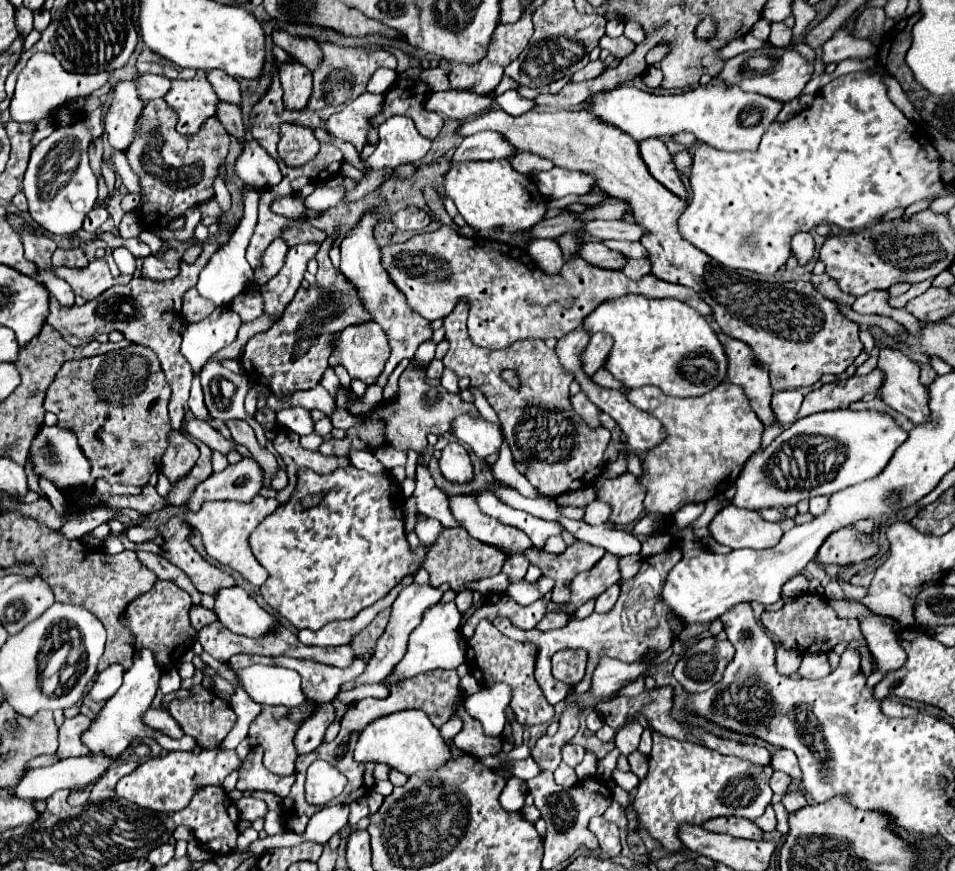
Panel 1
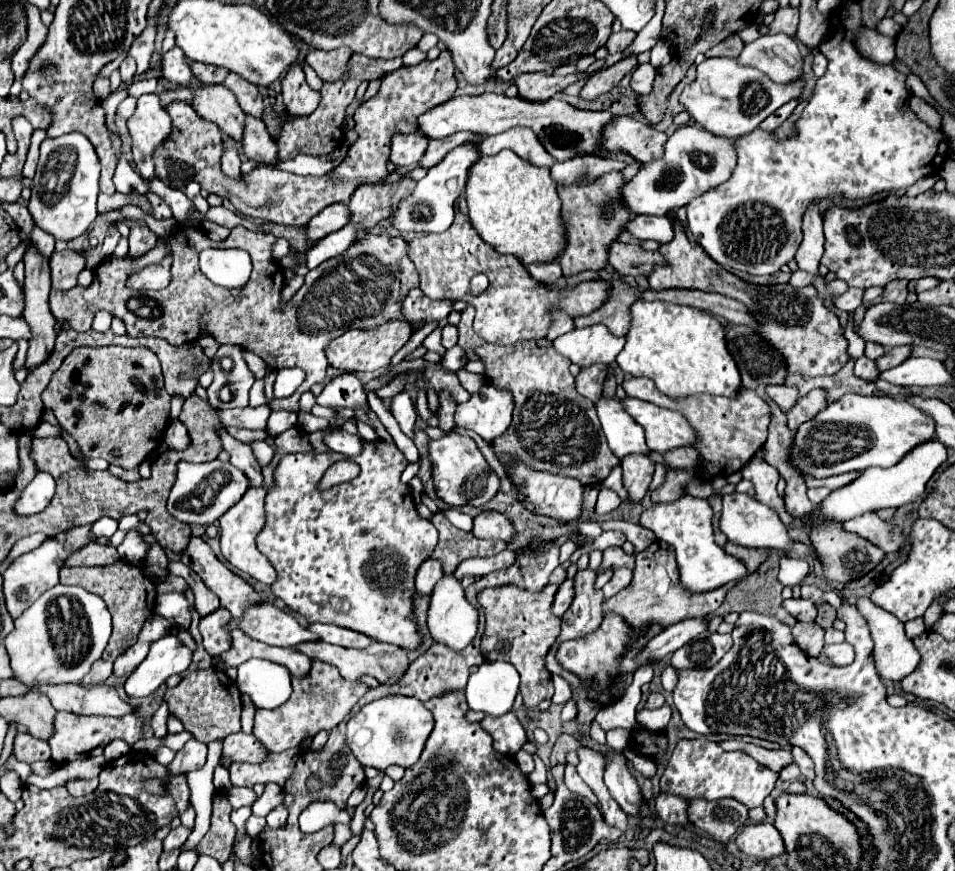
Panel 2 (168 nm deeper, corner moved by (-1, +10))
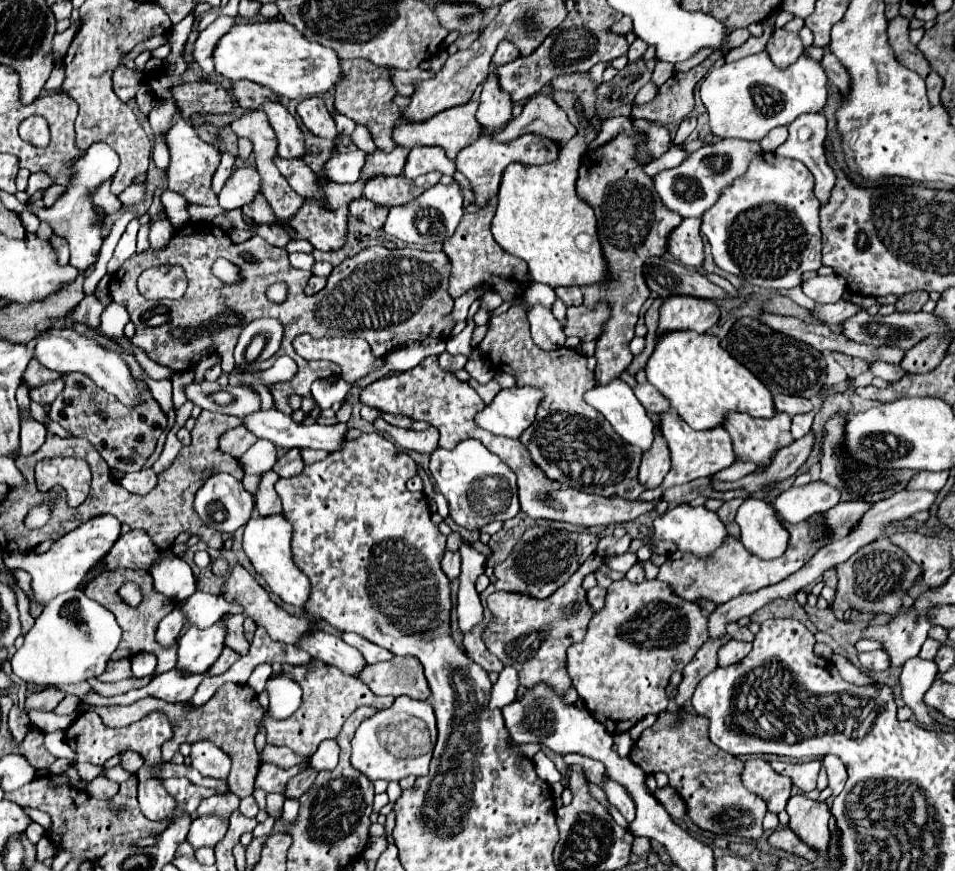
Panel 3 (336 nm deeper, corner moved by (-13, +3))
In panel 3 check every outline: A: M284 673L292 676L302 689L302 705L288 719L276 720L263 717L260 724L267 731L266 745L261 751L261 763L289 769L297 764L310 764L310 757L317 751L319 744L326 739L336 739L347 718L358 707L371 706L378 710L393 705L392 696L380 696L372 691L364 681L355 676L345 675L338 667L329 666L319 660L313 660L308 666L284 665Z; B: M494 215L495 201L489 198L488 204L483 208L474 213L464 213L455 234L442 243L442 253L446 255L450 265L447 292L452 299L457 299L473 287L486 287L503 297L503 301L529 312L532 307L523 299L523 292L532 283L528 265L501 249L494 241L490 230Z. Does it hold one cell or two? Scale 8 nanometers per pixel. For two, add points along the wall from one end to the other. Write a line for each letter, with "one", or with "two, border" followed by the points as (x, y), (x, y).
A: two, border (266, 743), (284, 745), (300, 756), (309, 758)
B: one

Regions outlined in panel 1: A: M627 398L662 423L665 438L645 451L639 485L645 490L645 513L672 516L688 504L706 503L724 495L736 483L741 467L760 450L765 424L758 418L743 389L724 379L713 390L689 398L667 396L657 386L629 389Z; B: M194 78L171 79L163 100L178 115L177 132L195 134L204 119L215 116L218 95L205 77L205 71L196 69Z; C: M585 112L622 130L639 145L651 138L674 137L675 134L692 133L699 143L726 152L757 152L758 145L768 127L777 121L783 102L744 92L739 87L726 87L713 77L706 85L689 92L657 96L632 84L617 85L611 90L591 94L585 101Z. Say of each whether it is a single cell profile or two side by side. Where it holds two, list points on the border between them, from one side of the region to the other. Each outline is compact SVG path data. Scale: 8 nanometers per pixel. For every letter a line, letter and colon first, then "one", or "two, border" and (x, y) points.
A: one
B: one
C: one

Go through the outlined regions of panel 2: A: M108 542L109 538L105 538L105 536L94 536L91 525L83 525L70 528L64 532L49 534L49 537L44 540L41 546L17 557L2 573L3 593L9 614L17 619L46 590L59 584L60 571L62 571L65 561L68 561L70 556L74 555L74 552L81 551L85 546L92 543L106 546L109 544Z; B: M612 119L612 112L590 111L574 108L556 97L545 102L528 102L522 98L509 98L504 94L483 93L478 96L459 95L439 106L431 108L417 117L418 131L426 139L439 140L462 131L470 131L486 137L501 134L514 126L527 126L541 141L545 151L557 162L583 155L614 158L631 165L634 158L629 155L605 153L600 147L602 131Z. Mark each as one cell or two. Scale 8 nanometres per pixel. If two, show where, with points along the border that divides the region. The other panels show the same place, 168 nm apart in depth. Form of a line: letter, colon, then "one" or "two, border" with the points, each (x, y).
A: one
B: one

